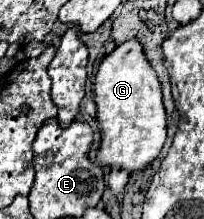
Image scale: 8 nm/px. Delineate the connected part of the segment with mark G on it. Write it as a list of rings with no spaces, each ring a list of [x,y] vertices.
[[[126,41],[102,59],[94,79],[94,101],[98,109],[96,119],[102,129],[96,163],[106,167],[116,165],[128,173],[150,165],[166,139],[166,111],[158,77],[146,61],[140,41]]]

